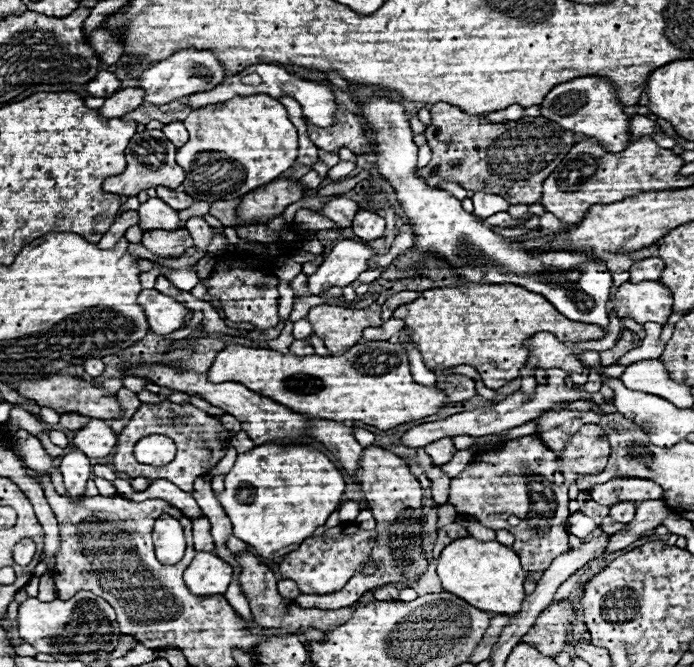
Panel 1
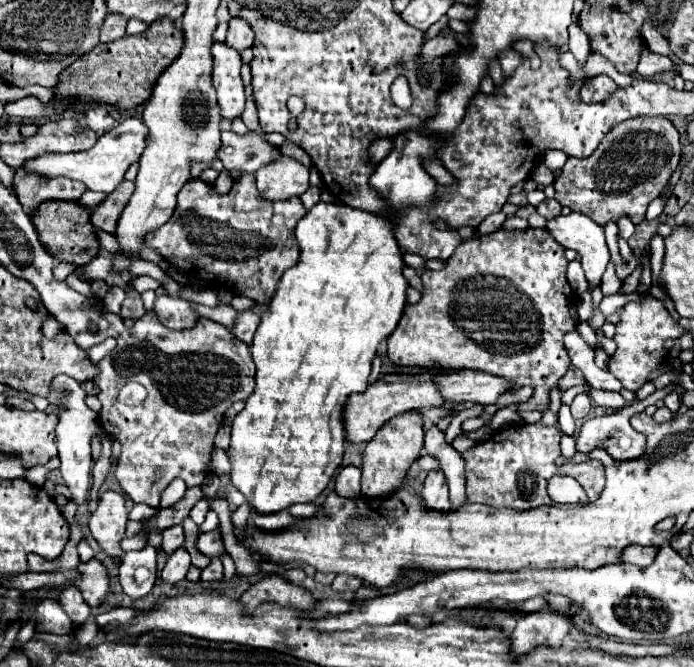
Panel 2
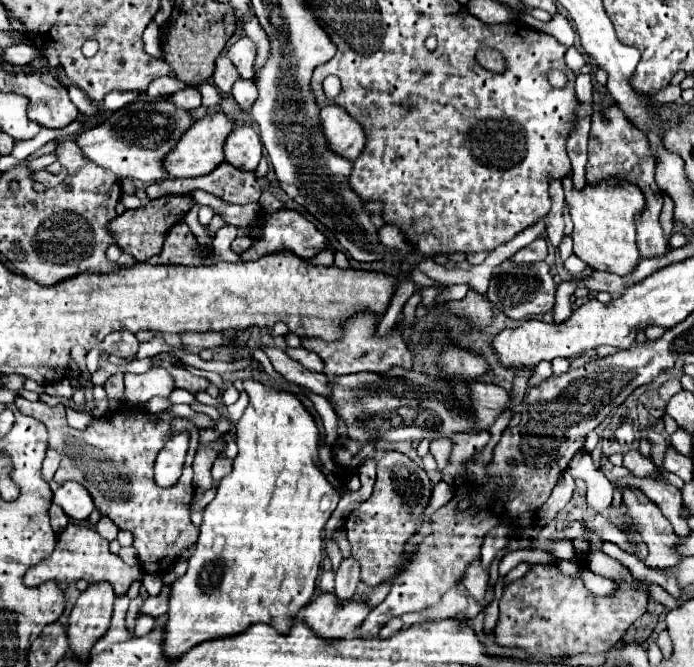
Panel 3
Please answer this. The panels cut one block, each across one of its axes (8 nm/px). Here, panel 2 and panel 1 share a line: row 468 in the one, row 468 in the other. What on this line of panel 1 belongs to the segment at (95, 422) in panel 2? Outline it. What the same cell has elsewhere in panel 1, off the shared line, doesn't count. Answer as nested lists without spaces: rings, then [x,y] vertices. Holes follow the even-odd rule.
[[[74,450],[74,452],[70,452],[70,454],[66,454],[62,458],[60,472],[64,476],[66,496],[70,496],[72,500],[82,500],[84,492],[86,492],[86,482],[88,482],[90,474],[92,474],[90,458],[84,456],[82,452]]]

